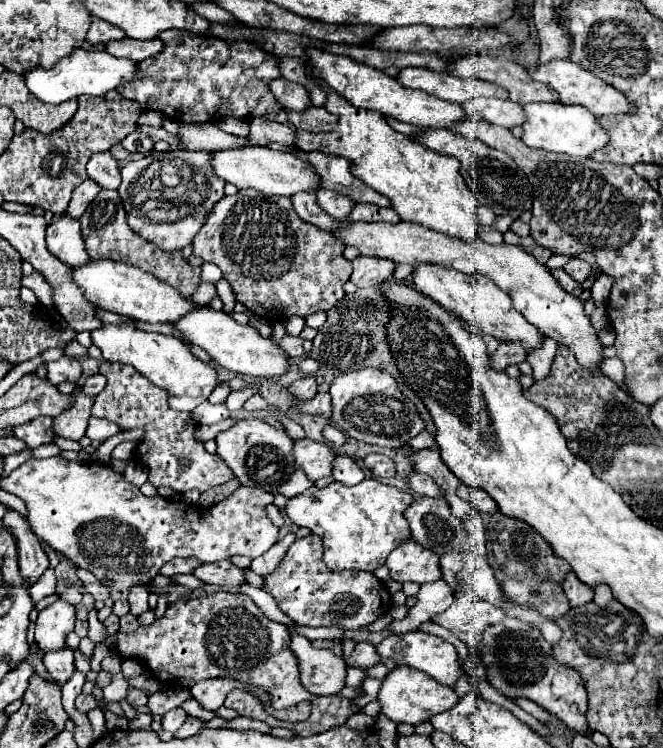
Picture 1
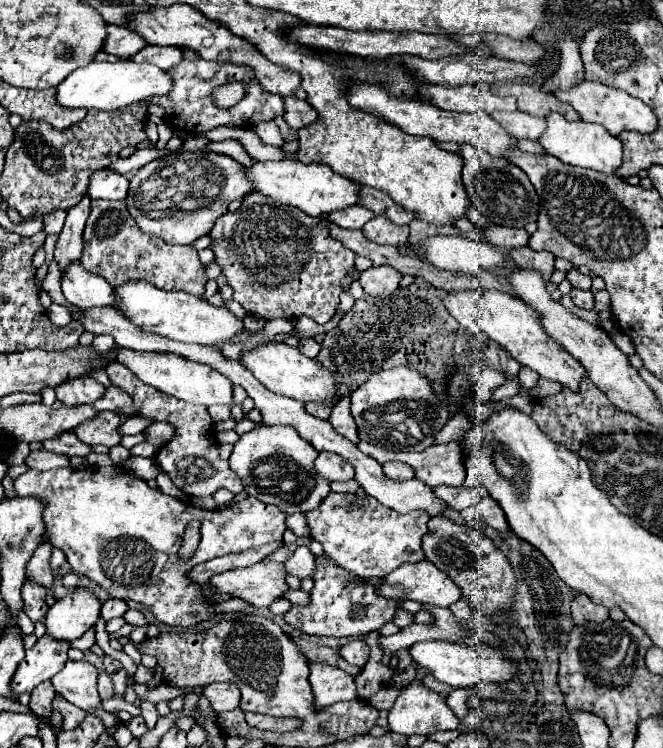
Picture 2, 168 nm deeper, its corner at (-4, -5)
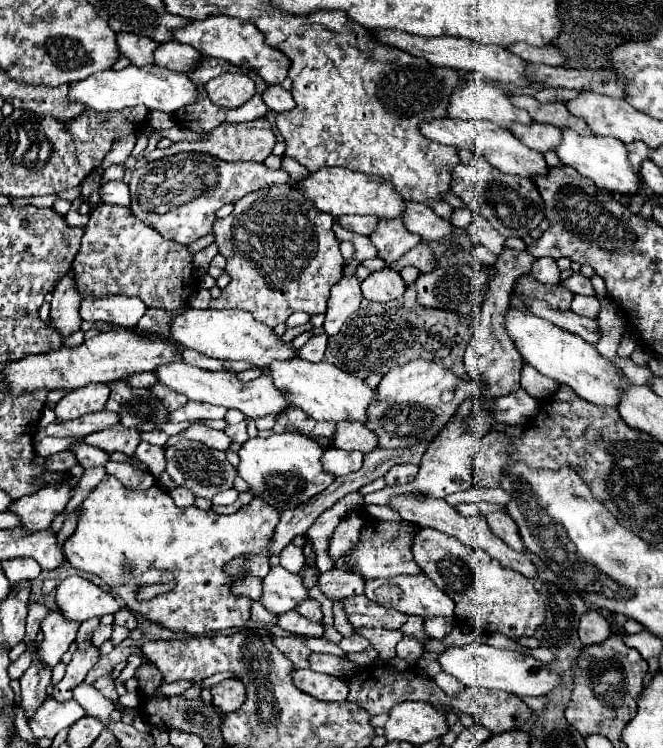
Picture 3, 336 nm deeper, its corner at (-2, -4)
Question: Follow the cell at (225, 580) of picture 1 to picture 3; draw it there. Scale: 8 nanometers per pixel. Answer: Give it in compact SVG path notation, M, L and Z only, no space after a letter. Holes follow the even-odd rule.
M280 565L270 567L268 575L262 579L260 603L270 613L292 611L306 597L308 597L308 591L302 585L302 577L286 571Z

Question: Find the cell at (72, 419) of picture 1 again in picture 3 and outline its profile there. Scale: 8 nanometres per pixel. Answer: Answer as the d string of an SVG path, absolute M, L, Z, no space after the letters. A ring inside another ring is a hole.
M116 423L114 427L108 427L106 431L96 431L94 435L86 435L84 441L108 453L122 451L126 455L132 455L140 443L140 435L138 435L138 429L126 429L122 427L122 423Z

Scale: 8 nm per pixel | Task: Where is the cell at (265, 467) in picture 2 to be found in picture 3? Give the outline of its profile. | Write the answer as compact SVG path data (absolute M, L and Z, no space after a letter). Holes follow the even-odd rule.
M274 433L270 437L252 437L238 451L240 457L238 475L266 503L282 509L298 507L306 503L306 499L312 499L320 491L324 491L334 481L334 475L328 475L320 465L322 453L324 449L314 439L296 433L282 435Z

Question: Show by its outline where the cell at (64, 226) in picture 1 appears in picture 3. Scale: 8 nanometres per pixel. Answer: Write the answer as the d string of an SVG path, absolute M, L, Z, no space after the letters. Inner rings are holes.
M88 295L80 303L80 317L84 321L108 321L122 327L136 325L144 311L146 307L138 297L126 295L108 295L102 299Z

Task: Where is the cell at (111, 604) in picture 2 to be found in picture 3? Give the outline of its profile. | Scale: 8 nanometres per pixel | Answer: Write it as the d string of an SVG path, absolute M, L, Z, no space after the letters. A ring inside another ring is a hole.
M122 609L122 611L114 613L114 625L124 625L124 627L132 629L132 627L136 627L136 619L128 609Z

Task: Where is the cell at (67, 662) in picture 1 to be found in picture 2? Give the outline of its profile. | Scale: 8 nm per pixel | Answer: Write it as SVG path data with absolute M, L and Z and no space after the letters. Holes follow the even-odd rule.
M68 660L66 666L52 678L52 684L56 692L62 694L68 702L98 716L106 730L110 730L120 724L120 718L102 708L102 700L96 690L96 678L98 678L96 668L86 660L80 662Z

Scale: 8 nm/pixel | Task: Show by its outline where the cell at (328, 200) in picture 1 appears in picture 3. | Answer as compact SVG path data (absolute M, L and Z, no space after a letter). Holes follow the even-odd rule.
M342 215L338 217L338 225L352 231L352 233L358 233L358 235L370 235L376 227L378 219L374 219L374 215Z

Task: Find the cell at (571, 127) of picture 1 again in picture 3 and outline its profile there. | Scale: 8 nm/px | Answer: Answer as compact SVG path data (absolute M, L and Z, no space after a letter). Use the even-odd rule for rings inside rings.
M562 129L562 143L554 151L564 165L574 167L580 175L592 179L598 189L606 189L612 193L614 191L630 193L630 195L638 193L638 189L640 189L642 179L638 173L632 171L624 143L614 137L598 137L598 135L582 137L574 129Z

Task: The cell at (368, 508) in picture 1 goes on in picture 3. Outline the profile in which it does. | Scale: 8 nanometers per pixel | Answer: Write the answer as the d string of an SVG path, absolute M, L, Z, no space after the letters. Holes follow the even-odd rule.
M366 517L366 523L360 531L360 541L358 545L354 545L350 549L350 553L342 555L338 561L334 561L334 567L336 569L350 569L352 573L358 573L362 575L364 579L370 579L370 577L396 577L396 575L402 575L402 573L420 573L420 567L418 563L414 563L414 557L412 557L412 539L418 531L418 525L416 523L406 523L404 519L400 521L380 521L380 519L372 519L372 517Z

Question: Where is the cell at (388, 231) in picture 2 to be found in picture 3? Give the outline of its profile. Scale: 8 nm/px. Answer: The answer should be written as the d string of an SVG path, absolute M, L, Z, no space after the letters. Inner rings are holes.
M380 219L374 235L370 235L372 245L384 261L398 261L406 251L416 247L420 239L422 237L410 233L400 219Z

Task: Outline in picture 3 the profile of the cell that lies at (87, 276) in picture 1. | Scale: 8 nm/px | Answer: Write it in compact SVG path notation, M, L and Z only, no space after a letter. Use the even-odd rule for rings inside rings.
M184 309L176 313L170 321L170 337L180 345L200 351L208 357L240 361L246 359L252 365L266 369L274 359L292 359L296 351L282 343L280 337L272 333L272 329L264 323L258 323L250 313L238 309Z

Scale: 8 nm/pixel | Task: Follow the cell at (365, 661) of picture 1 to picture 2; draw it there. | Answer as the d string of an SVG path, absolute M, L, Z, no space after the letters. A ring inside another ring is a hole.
M350 640L348 644L344 644L340 648L340 654L358 668L362 668L368 662L368 652L370 652L370 648L366 646L364 640Z

